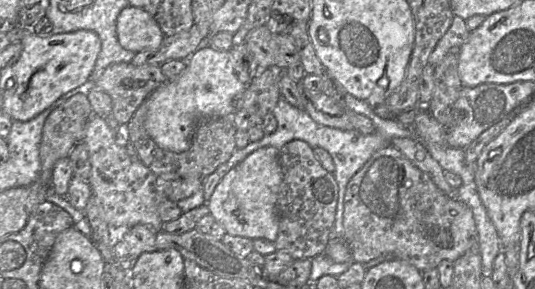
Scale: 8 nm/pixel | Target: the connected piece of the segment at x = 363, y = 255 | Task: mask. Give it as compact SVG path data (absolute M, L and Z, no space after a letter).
M396 147L377 150L350 179L344 199L344 235L352 260L365 264L382 254L392 254L420 271L437 268L444 260L454 262L478 247L478 233L471 209L462 201L440 190L430 176L416 167Z

